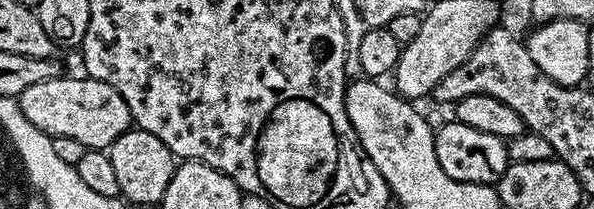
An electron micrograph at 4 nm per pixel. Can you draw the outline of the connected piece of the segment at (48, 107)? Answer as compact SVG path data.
M89 77L82 79L53 79L52 81L40 81L40 85L31 85L24 89L24 93L17 96L16 101L36 125L48 136L72 137L80 141L88 149L109 149L125 131L131 130L132 120L128 105L124 105L124 97L112 89L112 85L104 85L104 81L96 81Z

